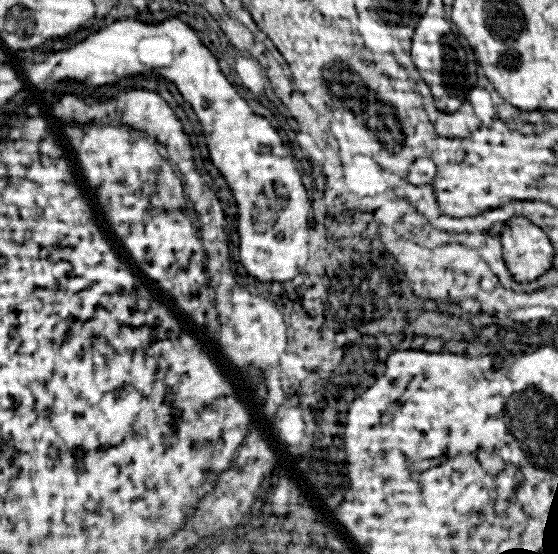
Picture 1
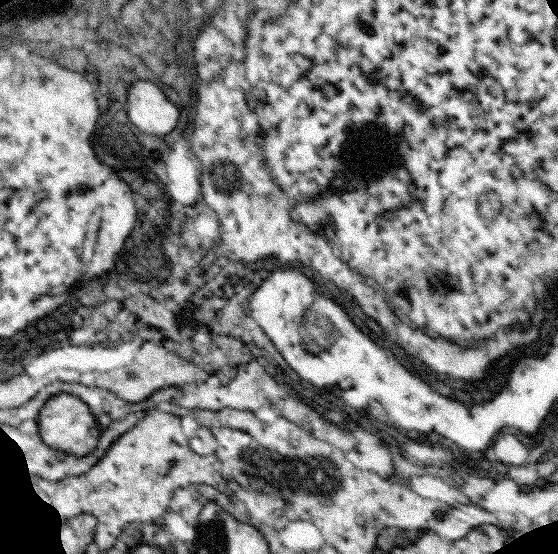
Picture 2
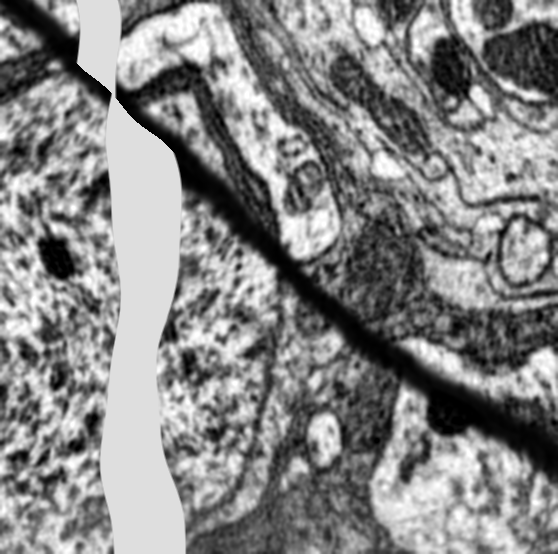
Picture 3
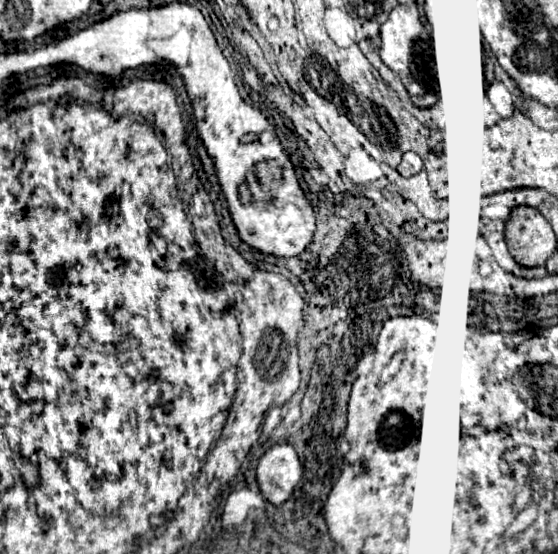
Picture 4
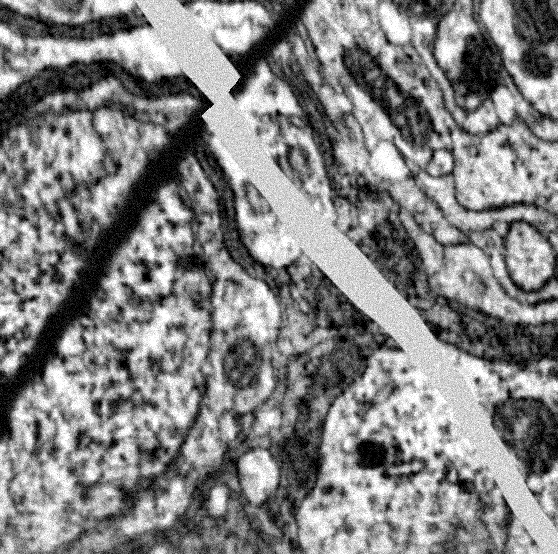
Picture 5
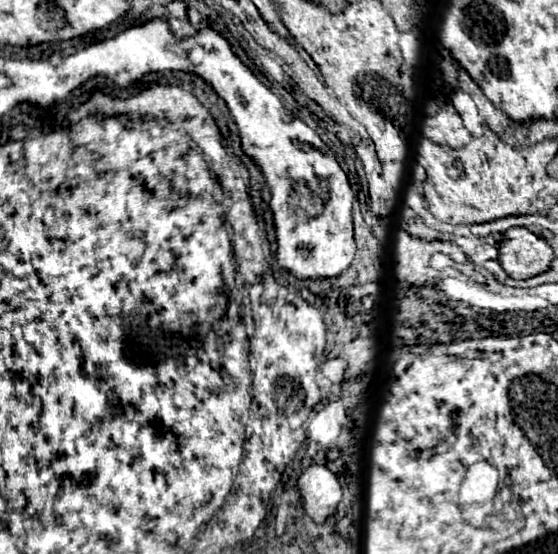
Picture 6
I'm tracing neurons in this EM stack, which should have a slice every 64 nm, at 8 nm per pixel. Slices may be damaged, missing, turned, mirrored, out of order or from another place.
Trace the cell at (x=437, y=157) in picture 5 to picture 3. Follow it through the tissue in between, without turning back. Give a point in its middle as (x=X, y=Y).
(x=436, y=167)

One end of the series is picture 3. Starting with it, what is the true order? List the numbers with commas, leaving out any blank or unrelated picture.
3, 4, 5, 1, 6, 2

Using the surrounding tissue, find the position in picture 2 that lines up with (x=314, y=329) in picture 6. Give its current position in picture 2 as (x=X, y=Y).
(x=242, y=252)

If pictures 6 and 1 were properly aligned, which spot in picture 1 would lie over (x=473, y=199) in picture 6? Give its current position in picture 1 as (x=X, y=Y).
(x=479, y=190)

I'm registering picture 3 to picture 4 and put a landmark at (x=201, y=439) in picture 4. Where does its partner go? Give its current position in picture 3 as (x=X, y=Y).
(x=247, y=406)

